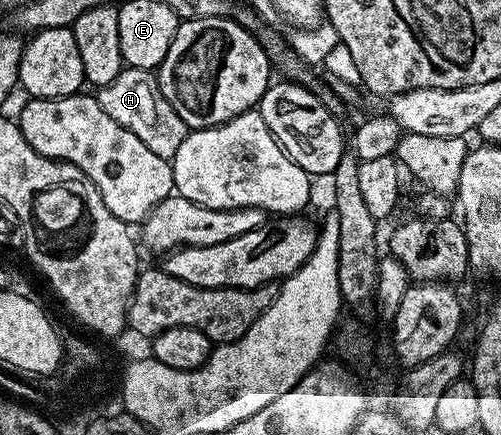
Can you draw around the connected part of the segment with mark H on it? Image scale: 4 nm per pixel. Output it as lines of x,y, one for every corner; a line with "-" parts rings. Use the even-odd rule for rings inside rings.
124,68
111,83
100,86
95,96
99,107
119,123
119,127
127,127
131,135
137,136
150,151
155,151
164,161
172,162
175,151
183,147
183,139
187,139
191,132
187,123
179,119
179,111
167,103
161,85
157,82
156,72
148,69

